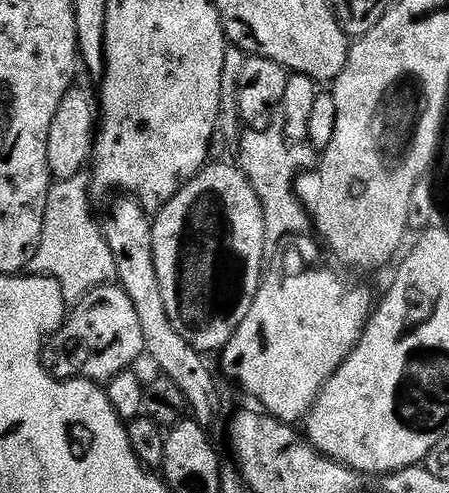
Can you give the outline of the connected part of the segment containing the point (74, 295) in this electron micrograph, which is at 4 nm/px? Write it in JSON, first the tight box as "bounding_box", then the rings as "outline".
{"bounding_box":[26,172,120,303],"outline":[[[89,172],[53,182],[45,203],[44,229],[40,245],[26,268],[31,275],[53,278],[61,285],[68,303],[81,300],[87,291],[115,282],[120,272],[101,226],[97,225],[90,203],[92,177]]]}

